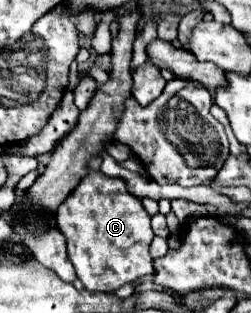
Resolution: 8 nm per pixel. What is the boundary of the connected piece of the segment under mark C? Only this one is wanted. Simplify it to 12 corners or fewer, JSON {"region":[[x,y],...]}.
{"region":[[92,171],[56,211],[88,291],[154,273],[150,215]]}

